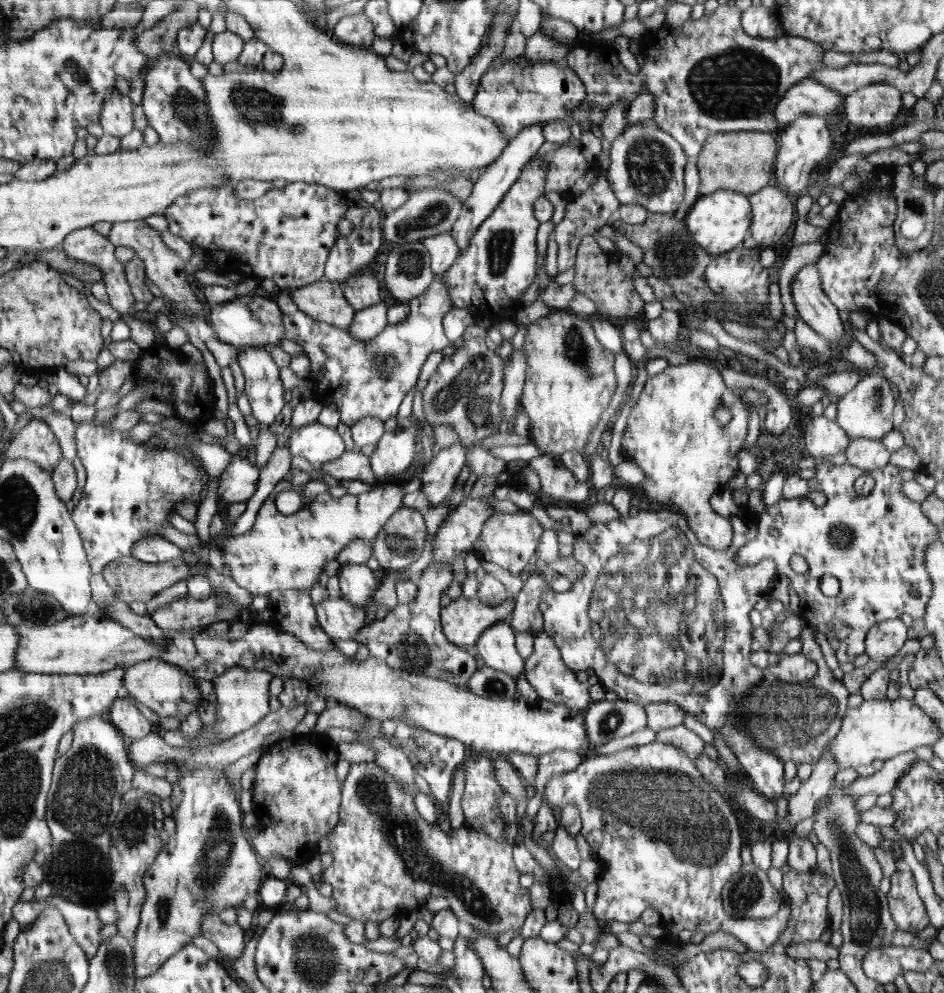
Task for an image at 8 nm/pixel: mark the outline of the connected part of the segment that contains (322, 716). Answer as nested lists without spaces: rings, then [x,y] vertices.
[[[329,705],[320,714],[317,714],[317,720],[314,724],[314,734],[323,733],[332,726],[338,728],[351,728],[355,732],[363,727],[365,715],[360,714],[356,710],[351,710],[348,706],[344,705]]]

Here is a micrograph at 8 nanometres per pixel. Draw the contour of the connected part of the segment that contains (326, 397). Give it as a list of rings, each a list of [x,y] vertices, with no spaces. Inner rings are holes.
[[[437,278],[432,282],[426,293],[410,302],[410,312],[404,321],[398,325],[387,325],[378,336],[368,342],[360,342],[350,331],[341,327],[335,327],[327,322],[318,322],[305,311],[301,311],[292,300],[292,290],[276,290],[274,301],[279,304],[283,311],[283,321],[286,327],[286,337],[304,348],[305,354],[310,360],[310,372],[308,380],[314,384],[313,396],[324,405],[336,405],[340,413],[340,422],[349,425],[356,425],[361,418],[379,418],[384,423],[388,418],[397,416],[398,406],[406,392],[416,386],[416,380],[420,376],[420,368],[426,362],[426,354],[442,351],[450,348],[450,341],[444,336],[442,320],[450,309],[453,308],[451,294],[446,284]]]

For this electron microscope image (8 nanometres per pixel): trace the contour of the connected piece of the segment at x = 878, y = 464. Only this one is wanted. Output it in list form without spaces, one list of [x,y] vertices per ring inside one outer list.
[[[850,439],[844,453],[848,464],[868,471],[884,468],[891,455],[882,441],[876,439]]]

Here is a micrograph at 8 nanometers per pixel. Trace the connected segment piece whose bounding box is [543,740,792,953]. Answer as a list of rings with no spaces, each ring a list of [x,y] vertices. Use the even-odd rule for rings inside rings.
[[[654,740],[645,745],[619,750],[614,754],[608,754],[606,757],[584,758],[582,764],[580,764],[576,770],[560,774],[560,776],[552,776],[543,788],[543,795],[545,796],[546,803],[552,808],[556,816],[559,815],[566,805],[571,805],[573,802],[578,807],[581,816],[581,834],[588,841],[588,844],[595,854],[594,859],[599,862],[599,866],[601,866],[602,869],[597,882],[598,891],[596,894],[596,904],[593,908],[594,917],[596,917],[598,922],[602,924],[607,921],[636,922],[640,920],[642,913],[646,909],[652,908],[660,914],[660,924],[667,933],[673,932],[674,934],[678,934],[681,930],[691,930],[693,933],[705,932],[707,936],[708,934],[718,932],[718,930],[723,930],[730,932],[732,936],[738,938],[740,942],[746,946],[748,951],[754,951],[755,953],[770,950],[770,948],[780,940],[780,937],[783,935],[783,930],[787,930],[787,926],[789,926],[788,919],[790,919],[792,910],[790,909],[790,905],[784,904],[784,902],[790,901],[783,889],[779,890],[782,899],[779,911],[776,915],[768,919],[738,921],[730,917],[727,912],[724,911],[722,897],[723,886],[726,885],[730,878],[734,877],[743,866],[742,859],[740,858],[740,850],[742,850],[742,844],[744,844],[744,838],[742,838],[742,834],[744,834],[742,821],[744,820],[742,820],[742,813],[741,820],[738,820],[737,810],[732,810],[732,806],[724,800],[723,795],[716,792],[714,787],[708,783],[707,778],[704,778],[704,776],[696,770],[696,766],[692,764],[691,759],[688,758],[684,749]]]

